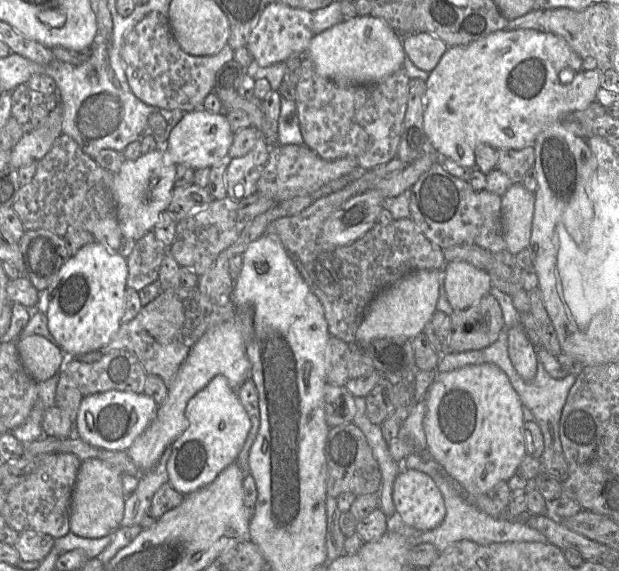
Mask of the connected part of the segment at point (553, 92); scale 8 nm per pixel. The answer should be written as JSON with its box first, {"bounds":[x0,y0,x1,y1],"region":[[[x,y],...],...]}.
{"bounds":[423,29,603,168],"region":[[[534,29],[497,30],[466,45],[451,46],[425,81],[423,127],[426,141],[441,157],[475,168],[475,149],[481,144],[497,149],[533,146],[537,135],[572,112],[588,108],[603,84],[602,69],[583,70],[582,59],[560,36]]]}

